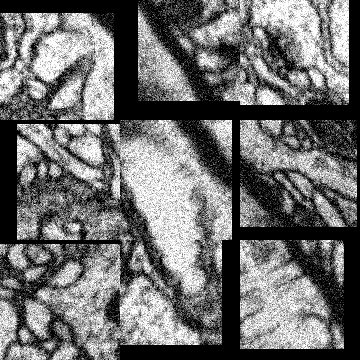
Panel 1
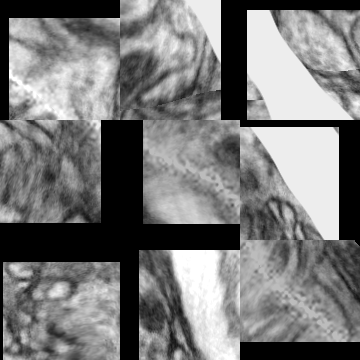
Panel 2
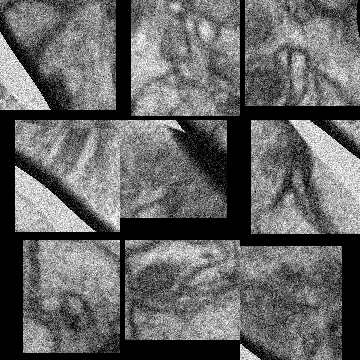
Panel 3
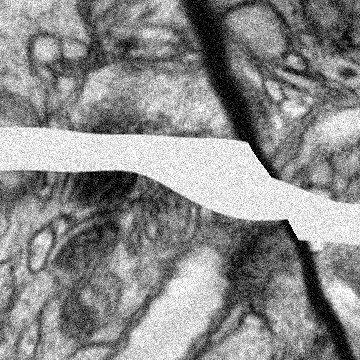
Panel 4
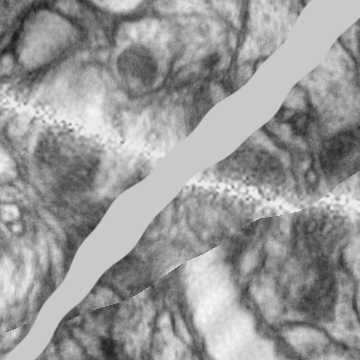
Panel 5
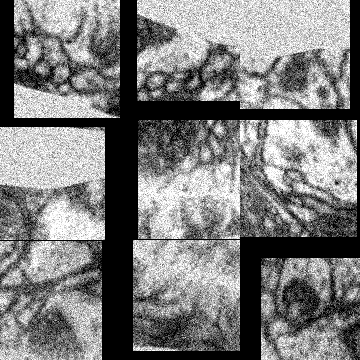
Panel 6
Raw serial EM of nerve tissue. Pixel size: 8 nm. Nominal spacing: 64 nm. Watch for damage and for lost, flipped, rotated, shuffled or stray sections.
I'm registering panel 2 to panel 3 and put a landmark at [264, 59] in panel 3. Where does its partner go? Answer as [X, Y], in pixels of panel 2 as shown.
[258, 206]

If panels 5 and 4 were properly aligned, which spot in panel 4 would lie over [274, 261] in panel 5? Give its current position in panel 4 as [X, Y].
[127, 278]

